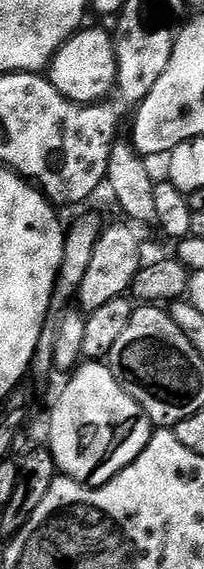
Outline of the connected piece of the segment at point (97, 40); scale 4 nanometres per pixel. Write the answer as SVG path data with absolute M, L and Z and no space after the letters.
M84 26L65 41L61 49L51 59L51 65L45 72L46 78L55 87L56 96L74 103L98 104L106 100L116 90L119 81L115 40L110 30Z

